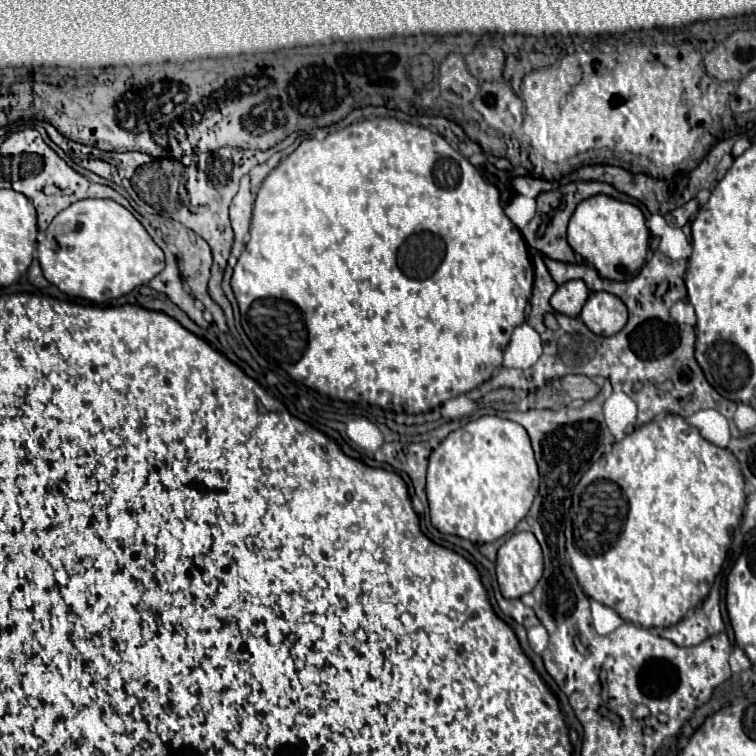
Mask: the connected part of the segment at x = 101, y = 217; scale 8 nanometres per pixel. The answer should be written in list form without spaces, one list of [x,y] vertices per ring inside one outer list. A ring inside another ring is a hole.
[[[79,200],[59,212],[37,252],[43,274],[51,284],[69,296],[95,304],[149,284],[165,266],[163,250],[151,240],[141,222],[113,200]]]

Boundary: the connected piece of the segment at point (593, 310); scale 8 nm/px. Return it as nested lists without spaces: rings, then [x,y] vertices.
[[[593,292],[581,310],[581,320],[593,334],[613,336],[627,324],[627,308],[609,292]]]

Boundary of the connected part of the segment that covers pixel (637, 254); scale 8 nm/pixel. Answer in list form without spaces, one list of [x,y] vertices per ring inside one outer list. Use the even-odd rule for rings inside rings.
[[[595,194],[583,200],[571,220],[567,230],[569,246],[591,264],[601,278],[607,280],[631,280],[639,274],[645,264],[645,256],[649,250],[649,228],[645,226],[645,216],[639,206],[631,202],[621,202],[605,194]]]

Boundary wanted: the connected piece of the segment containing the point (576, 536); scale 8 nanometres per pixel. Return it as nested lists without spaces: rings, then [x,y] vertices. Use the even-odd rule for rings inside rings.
[[[665,414],[659,420],[653,420],[649,424],[639,426],[637,430],[627,434],[621,442],[615,442],[613,450],[609,454],[605,454],[603,458],[599,458],[599,462],[595,462],[585,472],[579,486],[575,486],[573,504],[571,504],[571,534],[567,536],[567,552],[571,556],[571,566],[577,574],[581,588],[585,590],[585,594],[589,598],[613,608],[623,620],[631,620],[633,624],[639,624],[643,628],[673,626],[675,622],[679,622],[685,616],[687,610],[695,608],[709,594],[709,584],[713,584],[713,580],[719,574],[721,564],[725,562],[725,556],[727,556],[727,548],[731,542],[729,530],[739,526],[743,506],[745,506],[743,474],[741,474],[737,458],[729,450],[719,448],[719,446],[711,444],[709,440],[705,440],[697,428],[687,424],[685,418],[681,418],[677,414]]]

